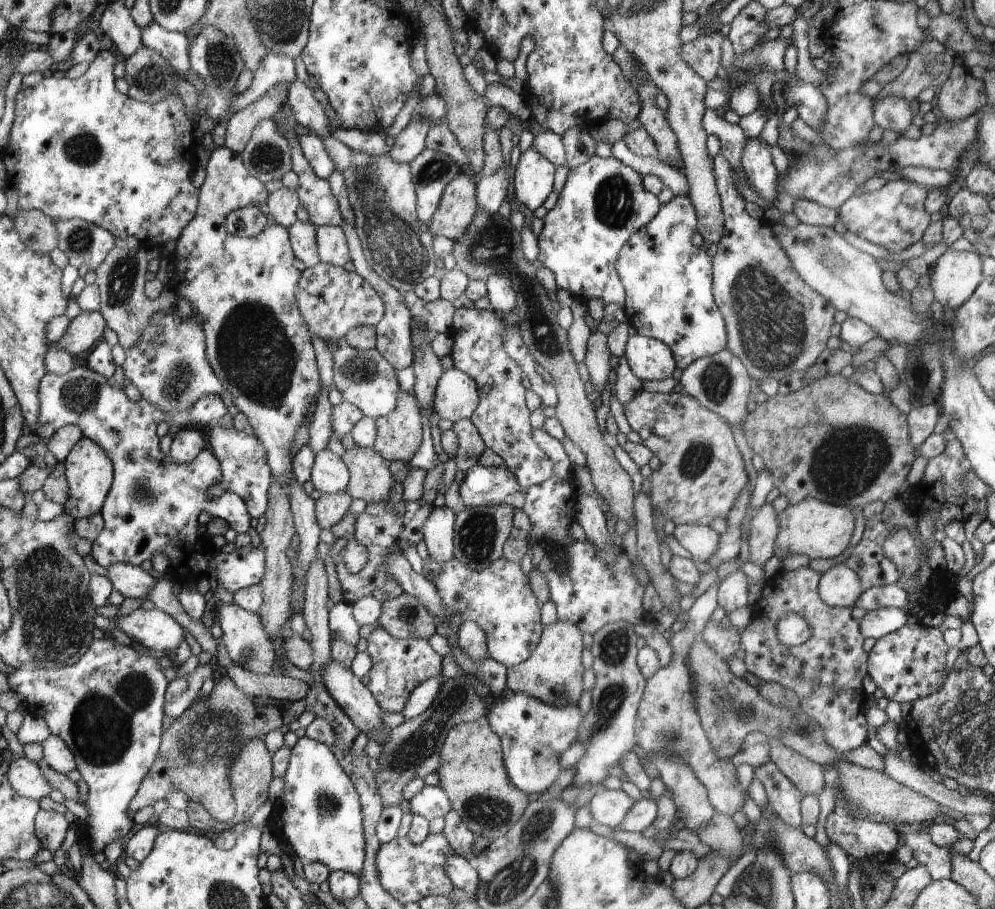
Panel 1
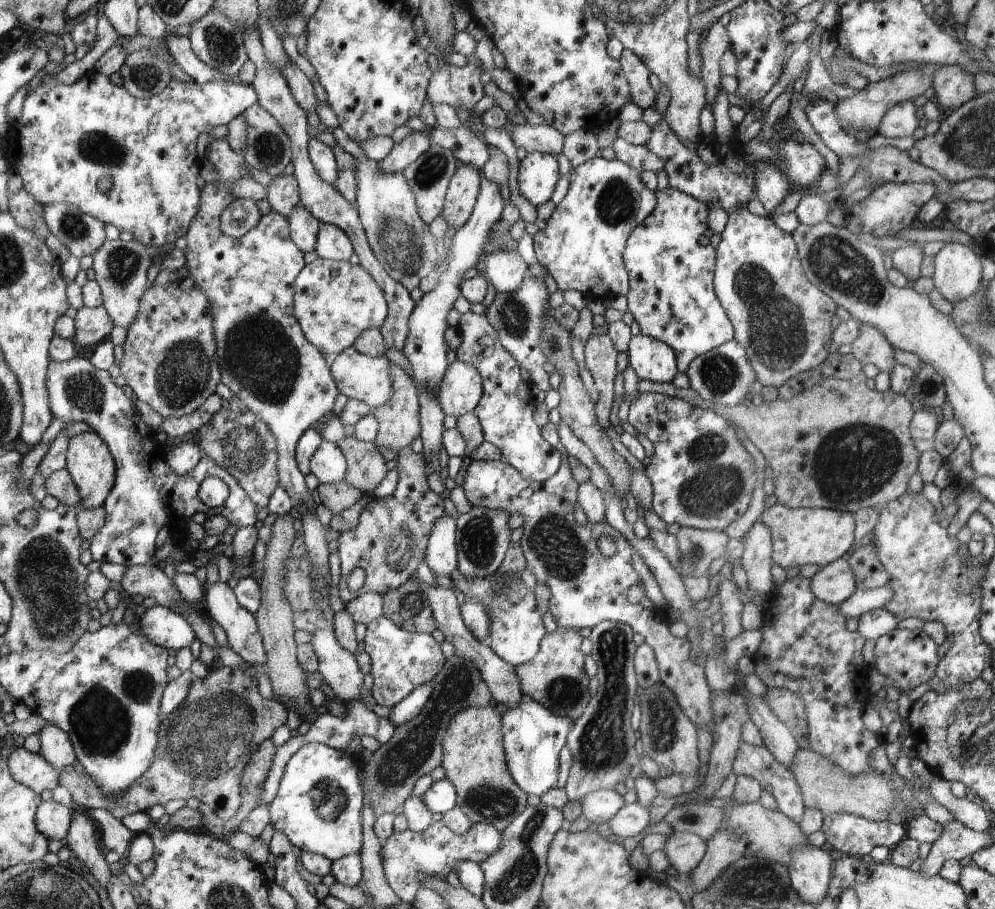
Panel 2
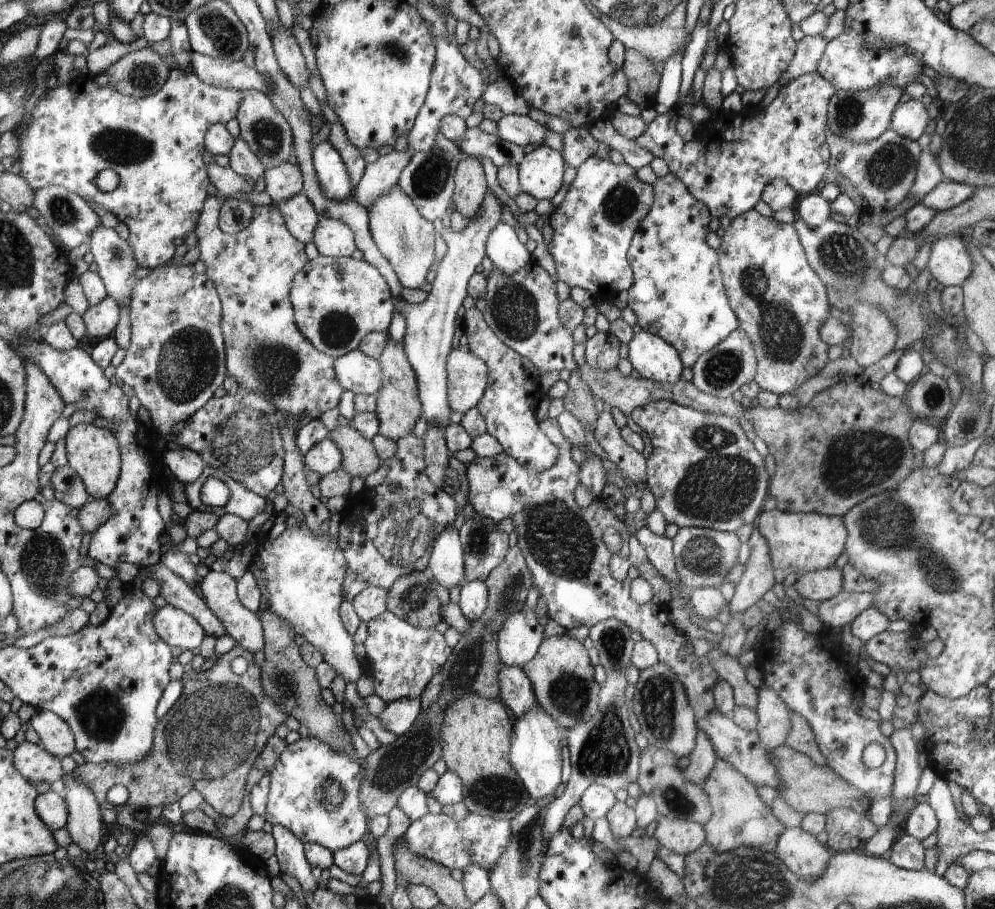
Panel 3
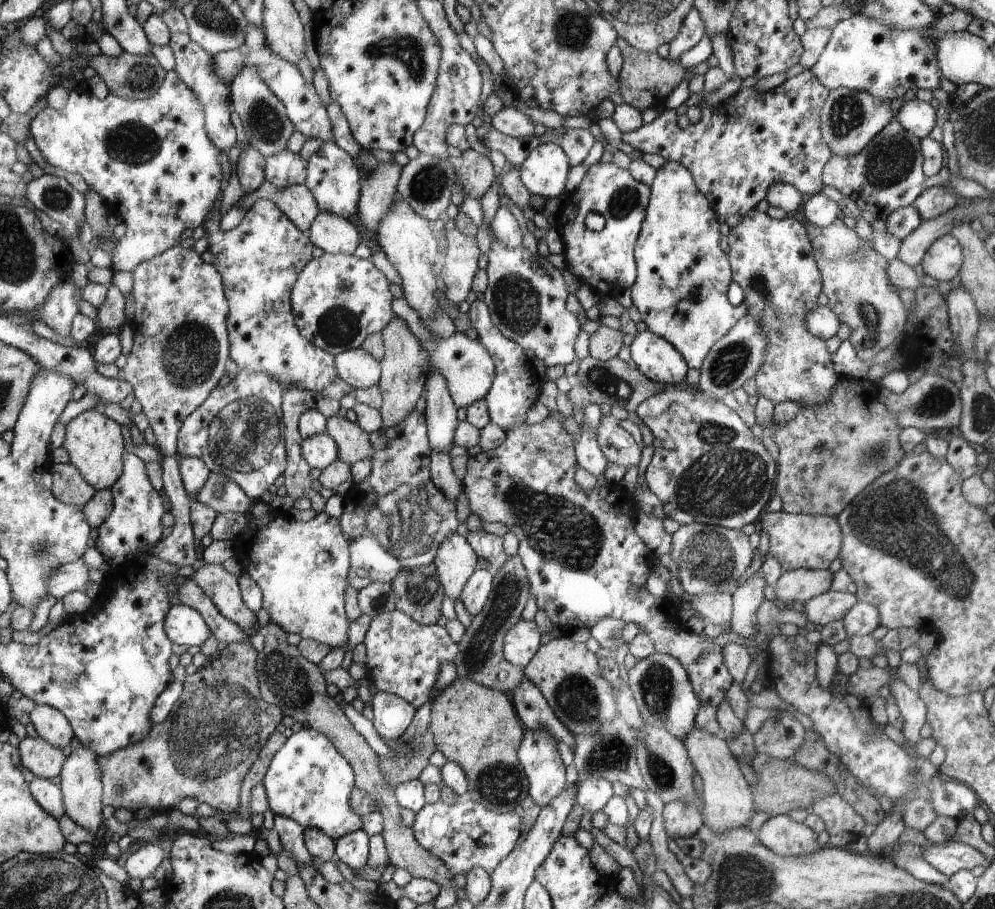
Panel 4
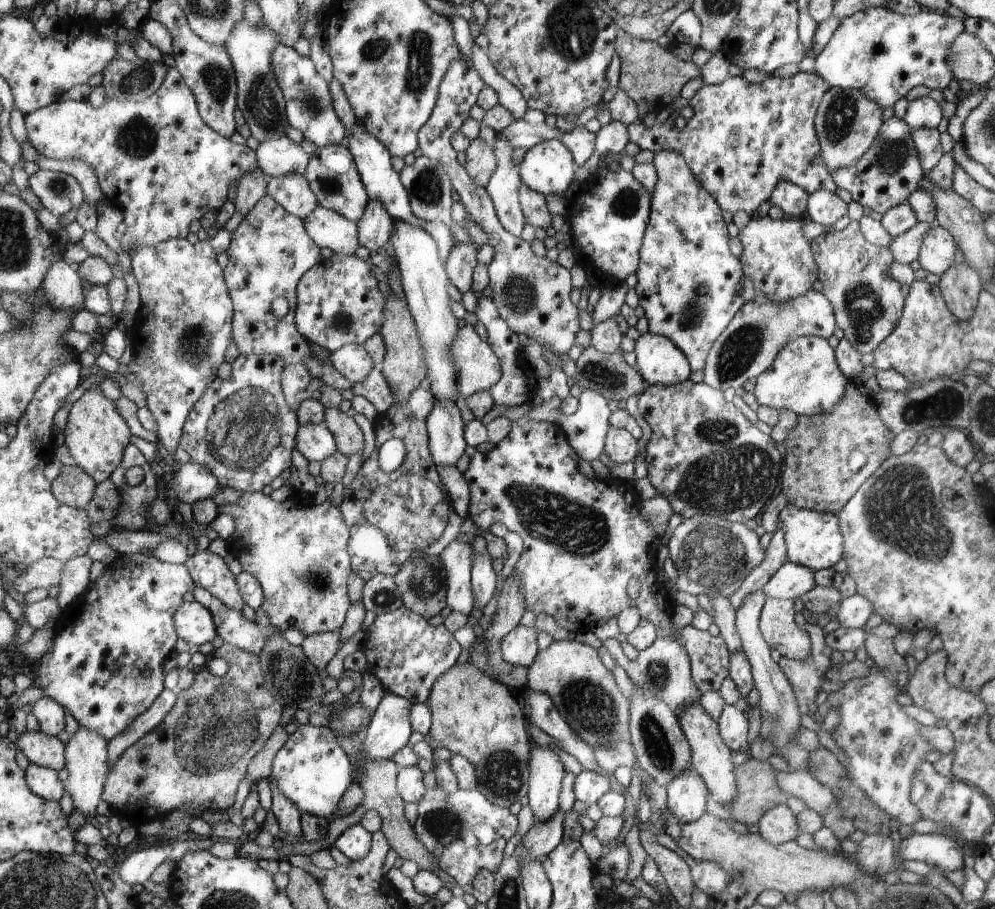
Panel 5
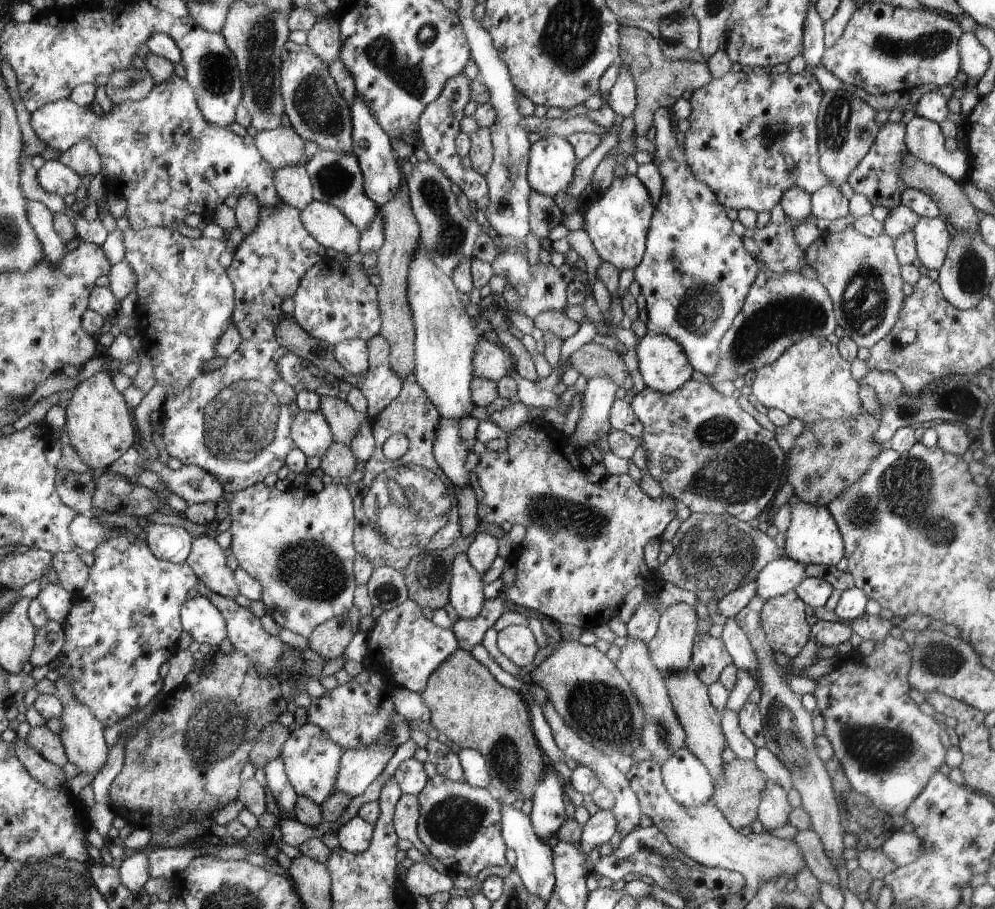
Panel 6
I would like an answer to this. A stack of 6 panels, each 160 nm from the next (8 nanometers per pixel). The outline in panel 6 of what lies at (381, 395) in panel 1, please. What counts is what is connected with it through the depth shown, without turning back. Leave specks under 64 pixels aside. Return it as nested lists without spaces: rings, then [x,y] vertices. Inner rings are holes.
[[[350,339],[338,343],[333,350],[336,362],[350,374],[361,376],[370,366],[370,350],[362,339]]]

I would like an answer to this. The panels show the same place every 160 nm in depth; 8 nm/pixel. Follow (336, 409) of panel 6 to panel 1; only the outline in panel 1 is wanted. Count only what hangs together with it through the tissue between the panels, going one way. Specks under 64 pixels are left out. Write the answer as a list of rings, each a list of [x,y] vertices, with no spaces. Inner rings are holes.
[[[355,446],[341,457],[351,472],[347,492],[356,499],[382,502],[388,506],[388,494],[394,486],[394,478],[388,470],[388,462],[374,448]]]

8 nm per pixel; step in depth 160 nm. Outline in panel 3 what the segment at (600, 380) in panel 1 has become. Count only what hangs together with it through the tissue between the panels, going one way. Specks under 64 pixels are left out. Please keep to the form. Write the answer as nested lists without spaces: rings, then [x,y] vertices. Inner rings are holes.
[[[598,331],[586,342],[586,363],[600,370],[617,368],[620,345],[620,340],[614,334]],[[609,407],[600,414],[599,425],[593,432],[608,460],[620,468],[626,479],[634,485],[646,483],[647,460],[642,452],[622,438],[621,429],[616,426]]]

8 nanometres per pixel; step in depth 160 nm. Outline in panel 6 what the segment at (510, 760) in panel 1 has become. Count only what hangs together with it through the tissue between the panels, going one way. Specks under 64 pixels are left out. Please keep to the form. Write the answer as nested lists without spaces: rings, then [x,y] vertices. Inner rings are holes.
[[[548,771],[542,776],[532,800],[530,818],[536,834],[547,841],[553,834],[557,834],[562,823],[567,819],[564,806],[564,782],[554,771]]]

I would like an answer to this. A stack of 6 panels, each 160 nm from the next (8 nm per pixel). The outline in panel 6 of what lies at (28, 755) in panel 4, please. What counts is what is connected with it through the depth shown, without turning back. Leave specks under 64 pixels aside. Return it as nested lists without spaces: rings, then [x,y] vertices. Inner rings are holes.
[[[46,724],[41,727],[32,727],[24,740],[26,744],[34,747],[42,758],[60,768],[69,761],[66,760],[67,754],[64,754],[65,748],[62,748],[63,742],[60,742],[60,738],[46,728]]]

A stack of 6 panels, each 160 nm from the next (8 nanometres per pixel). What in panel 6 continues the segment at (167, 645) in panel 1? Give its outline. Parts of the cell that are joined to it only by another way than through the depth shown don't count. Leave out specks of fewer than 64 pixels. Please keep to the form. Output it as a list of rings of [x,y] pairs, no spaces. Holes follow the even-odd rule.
[[[202,595],[183,605],[183,627],[193,640],[200,644],[206,642],[215,650],[227,637],[227,622],[221,610]]]

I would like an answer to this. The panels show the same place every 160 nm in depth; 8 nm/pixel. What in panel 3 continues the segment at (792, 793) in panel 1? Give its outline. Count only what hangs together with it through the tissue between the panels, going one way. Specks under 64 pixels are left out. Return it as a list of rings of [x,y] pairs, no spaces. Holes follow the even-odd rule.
[[[557,419],[541,421],[540,427],[551,443],[559,448],[559,461],[555,466],[544,472],[535,472],[504,452],[492,458],[476,457],[468,465],[465,474],[470,486],[467,502],[472,504],[476,514],[496,524],[506,518],[513,520],[520,534],[517,548],[524,554],[533,585],[546,601],[551,620],[568,632],[573,628],[590,628],[605,619],[616,618],[632,632],[639,632],[643,640],[656,648],[659,662],[664,662],[682,682],[688,702],[694,708],[697,730],[710,738],[717,758],[730,762],[756,788],[768,786],[777,790],[780,780],[776,776],[770,751],[760,742],[756,731],[740,729],[730,716],[716,710],[713,696],[714,686],[719,679],[717,669],[710,664],[708,656],[698,657],[694,654],[690,637],[678,634],[670,622],[668,604],[654,604],[651,601],[638,604],[631,598],[632,581],[640,576],[634,566],[631,566],[624,582],[612,577],[609,568],[612,553],[603,541],[604,531],[608,527],[618,526],[618,533],[624,538],[624,548],[620,554],[628,556],[630,529],[601,498],[594,499],[584,510],[576,506],[574,488],[578,486],[578,466],[572,460],[572,444],[562,434]]]

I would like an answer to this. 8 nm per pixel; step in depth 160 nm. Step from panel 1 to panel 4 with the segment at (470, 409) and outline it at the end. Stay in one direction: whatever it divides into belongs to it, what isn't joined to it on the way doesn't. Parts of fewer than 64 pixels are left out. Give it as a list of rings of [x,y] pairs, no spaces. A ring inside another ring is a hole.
[[[404,298],[395,300],[394,309],[396,316],[406,320],[408,328],[412,330],[424,348],[429,350],[432,355],[433,369],[439,370],[440,374],[443,374],[443,377],[447,379],[447,387],[456,406],[466,408],[486,396],[494,380],[495,366],[491,354],[488,354],[480,342],[459,332],[447,339],[438,338],[424,326],[421,316]]]

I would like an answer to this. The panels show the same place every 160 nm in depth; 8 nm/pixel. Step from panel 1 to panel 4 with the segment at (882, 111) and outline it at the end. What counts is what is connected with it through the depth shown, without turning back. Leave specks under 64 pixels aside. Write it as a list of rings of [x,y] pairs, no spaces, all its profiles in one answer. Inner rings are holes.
[[[915,98],[904,102],[893,120],[922,140],[936,126],[936,111],[929,102]]]

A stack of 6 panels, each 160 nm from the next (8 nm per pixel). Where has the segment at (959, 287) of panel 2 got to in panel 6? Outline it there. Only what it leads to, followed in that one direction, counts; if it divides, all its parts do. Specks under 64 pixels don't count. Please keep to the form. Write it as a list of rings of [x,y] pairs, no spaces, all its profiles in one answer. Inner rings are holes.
[[[942,216],[934,218],[919,217],[912,232],[915,234],[917,257],[920,259],[920,262],[922,262],[928,270],[939,271],[945,261],[951,241],[950,232],[948,232],[948,226],[946,226],[944,218],[942,218]]]

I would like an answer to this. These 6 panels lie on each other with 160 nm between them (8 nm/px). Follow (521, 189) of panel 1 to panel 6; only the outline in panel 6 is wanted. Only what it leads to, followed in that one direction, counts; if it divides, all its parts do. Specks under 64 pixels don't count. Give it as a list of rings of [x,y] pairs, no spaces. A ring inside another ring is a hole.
[[[552,135],[532,144],[528,178],[534,192],[553,197],[565,191],[574,176],[575,149],[566,138]]]

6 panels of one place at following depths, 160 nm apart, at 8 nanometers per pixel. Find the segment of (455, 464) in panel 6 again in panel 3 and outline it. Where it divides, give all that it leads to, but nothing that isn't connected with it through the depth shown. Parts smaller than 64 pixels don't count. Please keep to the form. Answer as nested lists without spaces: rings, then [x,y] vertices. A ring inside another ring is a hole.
[[[489,192],[476,218],[470,219],[462,232],[453,232],[451,228],[444,227],[441,236],[448,245],[448,251],[437,266],[437,278],[431,283],[432,290],[428,298],[420,304],[409,304],[402,297],[396,300],[396,308],[406,319],[406,335],[402,342],[418,376],[419,399],[423,402],[424,418],[429,424],[438,424],[440,428],[451,424],[448,422],[452,408],[447,383],[447,361],[454,349],[457,312],[468,296],[468,286],[476,274],[476,268],[487,255],[487,239],[501,222],[502,209],[501,203]]]

